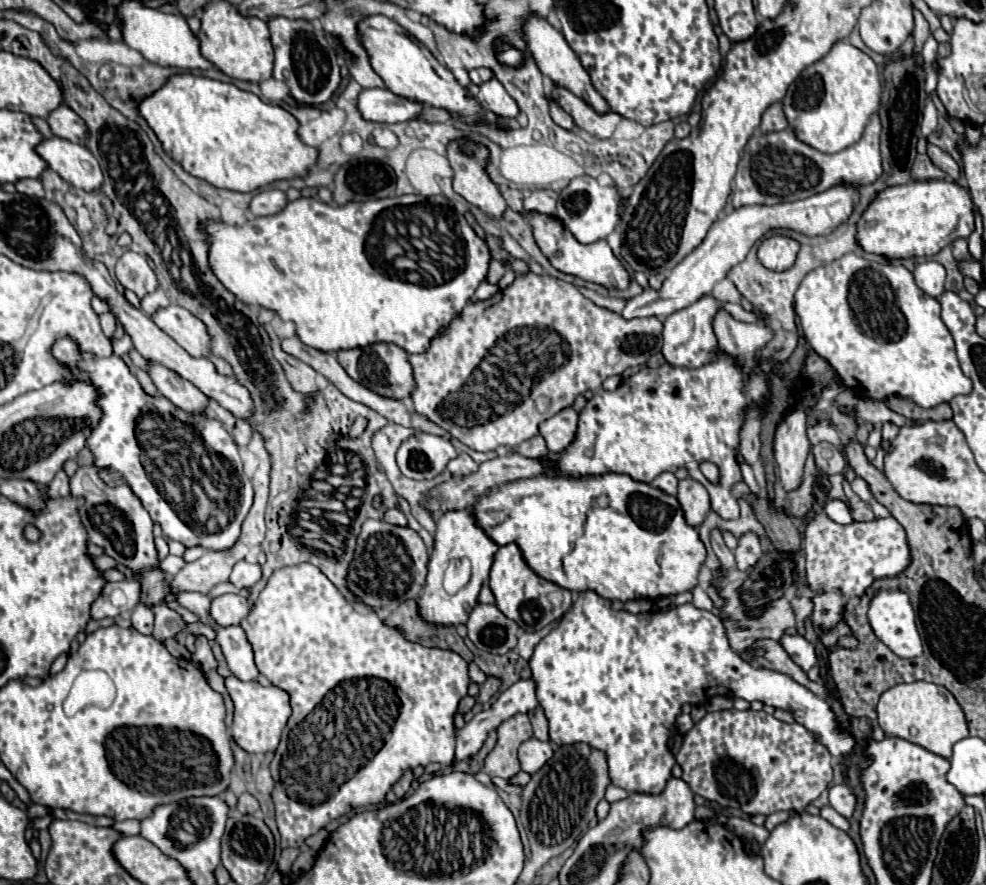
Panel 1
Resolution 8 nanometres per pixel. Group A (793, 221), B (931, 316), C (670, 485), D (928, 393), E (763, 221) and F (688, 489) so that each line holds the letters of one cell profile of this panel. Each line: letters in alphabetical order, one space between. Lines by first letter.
A E
B D
C
F

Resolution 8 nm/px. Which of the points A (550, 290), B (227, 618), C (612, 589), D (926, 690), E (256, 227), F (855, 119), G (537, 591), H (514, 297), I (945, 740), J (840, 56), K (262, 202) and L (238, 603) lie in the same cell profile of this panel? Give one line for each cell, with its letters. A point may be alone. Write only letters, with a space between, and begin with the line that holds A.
A H
B L
C
D I
E
F J
G
K

